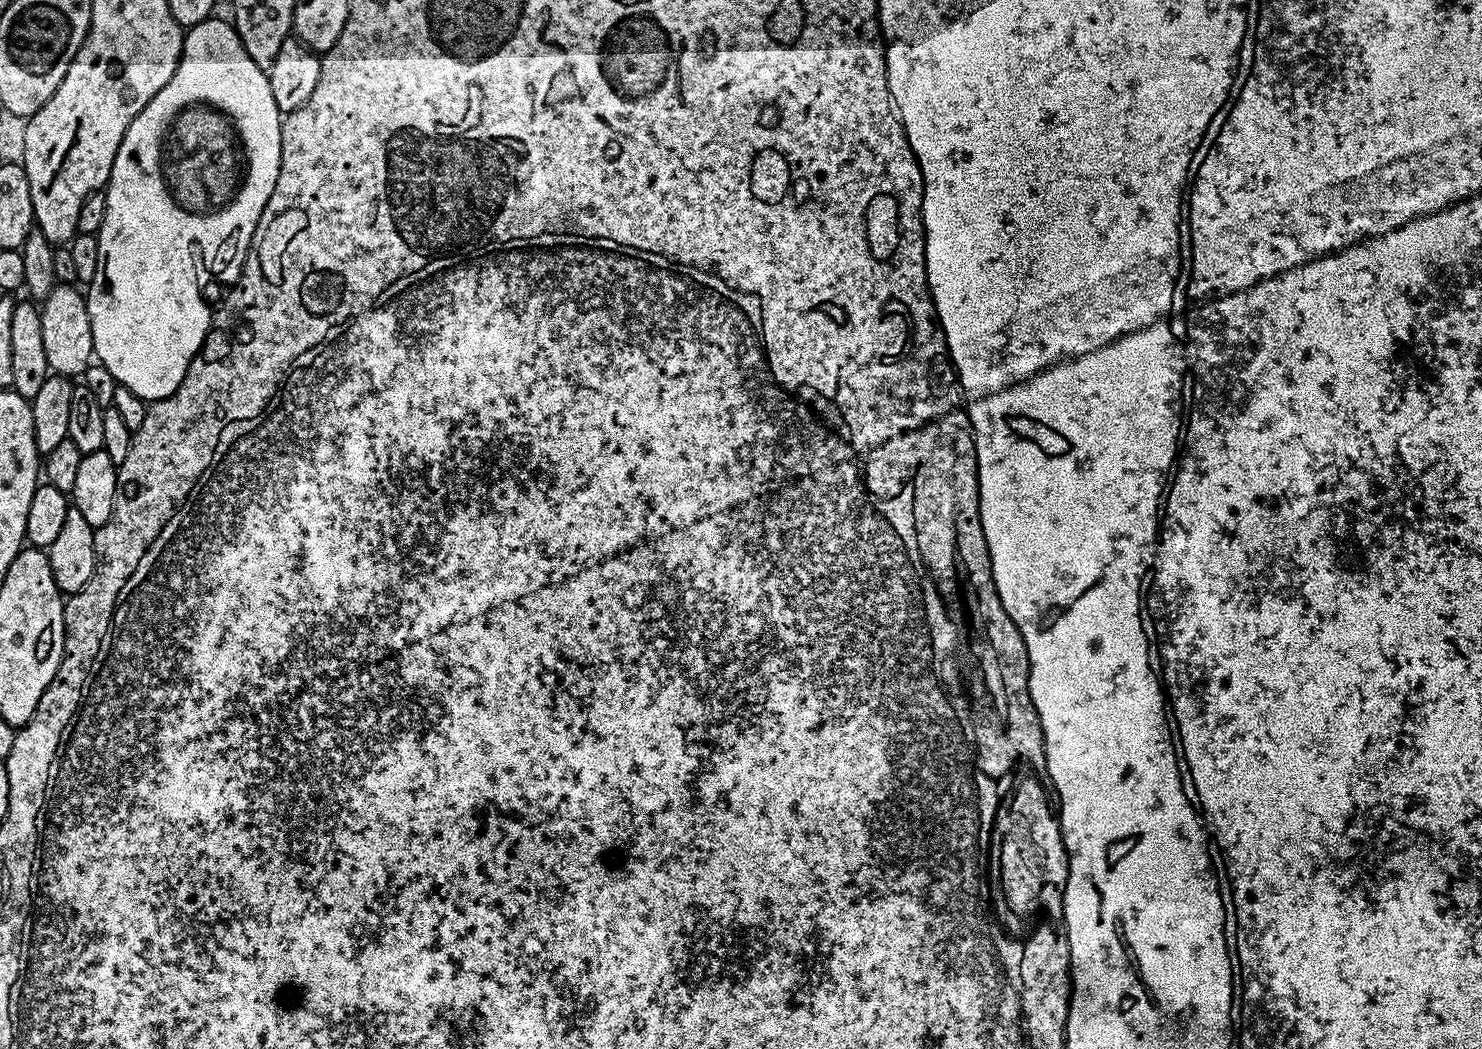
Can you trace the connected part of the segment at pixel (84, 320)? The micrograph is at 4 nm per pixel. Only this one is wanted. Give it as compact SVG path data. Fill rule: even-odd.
M57 283L55 288L50 290L49 296L39 305L39 309L42 322L42 347L46 350L49 369L58 376L83 377L94 356L90 314L85 293L71 283Z

